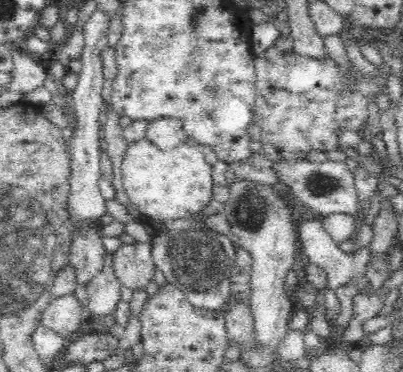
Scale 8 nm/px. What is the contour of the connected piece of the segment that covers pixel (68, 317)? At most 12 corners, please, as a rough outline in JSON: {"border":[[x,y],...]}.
{"border":[[52,297],[41,317],[65,338],[82,327],[82,301]]}

